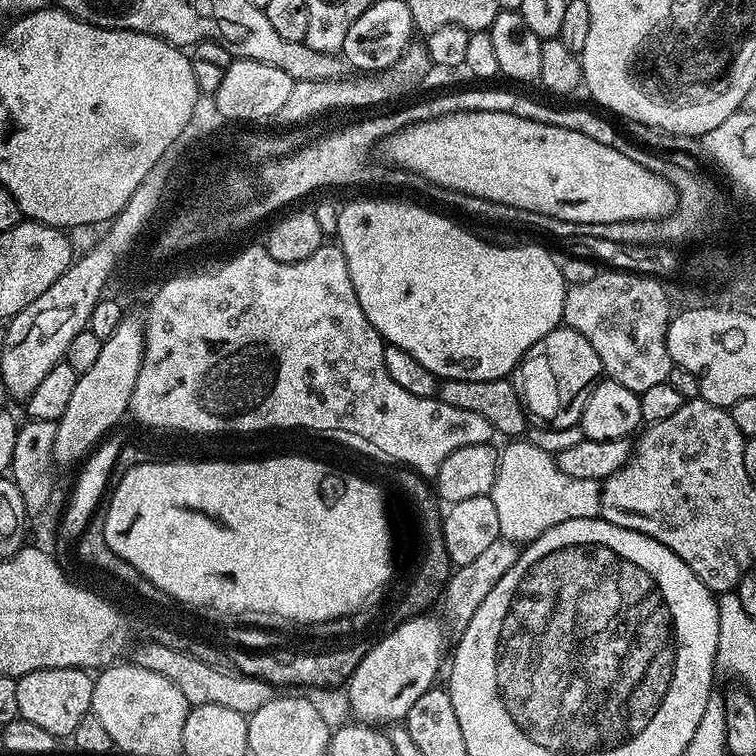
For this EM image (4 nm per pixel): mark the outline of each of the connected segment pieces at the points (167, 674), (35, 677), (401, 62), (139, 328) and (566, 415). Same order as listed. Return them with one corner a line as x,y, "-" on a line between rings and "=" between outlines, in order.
159,642
142,645
137,650
134,660
141,668
149,668
154,670
154,674
162,674
162,678
170,678
170,682
174,682
174,686
182,690
182,698
186,698
192,706
213,704
226,706
226,710
238,710
251,714
262,706
266,706
274,698
273,685
267,684
265,680
245,676
235,670
223,672
222,669
215,668
215,663
200,661
198,657
171,649
170,646
164,646
=
55,668
34,670
16,680
19,719
34,722
42,730
50,730
57,738
71,737
72,731
92,711
92,686
94,680
83,668
=
413,42
409,44
408,49
389,68
384,68
375,74
357,75
355,77
357,80
348,80
349,78
323,80
322,82
302,82
297,80
293,83
290,95
286,98
285,104
282,105
282,110
278,110
278,114
274,117
275,123
304,124
307,120
312,120
315,116
322,115
323,112
336,112
339,108
372,108
375,104
384,104
387,100
396,100
399,96
404,96
407,92
414,91
427,78
428,71
433,71
433,68
434,65
427,47
423,43
=
125,314
118,322
118,330
114,334
103,337
104,345
98,354
98,359
94,361
94,366
90,370
79,373
74,386
74,394
70,394
70,402
66,410
56,421
56,434
54,438
53,461
57,465
72,464
83,461
109,435
108,432
123,416
129,415
128,403
134,394
134,382
138,382
138,370
142,370
142,358
144,357
144,322
138,315
=
561,326
526,350
514,380
525,413
537,425
565,428
579,424
586,398
590,398
592,387
599,384
603,376
604,367
598,354
594,354
594,346
590,346
590,342
586,342
578,330

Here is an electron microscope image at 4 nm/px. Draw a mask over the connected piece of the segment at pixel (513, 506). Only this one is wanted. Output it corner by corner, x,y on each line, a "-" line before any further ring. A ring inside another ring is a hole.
512,438
503,449
499,449
500,461
496,467
494,486
490,493
498,514
498,526
501,537
512,541
517,546
529,544
538,538
550,526
558,526
558,522
566,522
570,518
597,518
600,516
600,486
601,481
590,478
569,478
558,470
556,457
546,450
538,450
526,438

